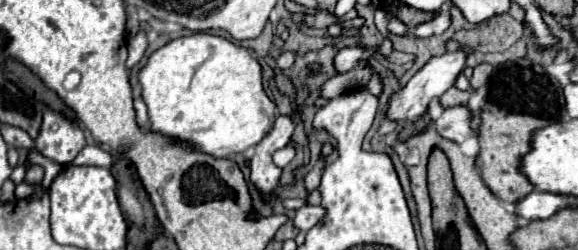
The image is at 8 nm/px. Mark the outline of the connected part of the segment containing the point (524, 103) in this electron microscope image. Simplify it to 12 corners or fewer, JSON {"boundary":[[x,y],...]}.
{"boundary":[[530,59],[490,77],[478,169],[500,201],[520,173],[532,129],[558,121],[562,85]]}

